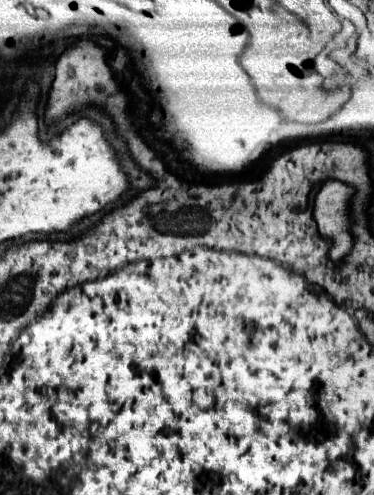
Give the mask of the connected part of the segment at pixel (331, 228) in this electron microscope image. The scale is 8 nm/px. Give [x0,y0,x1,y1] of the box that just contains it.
[314,181,354,261]

